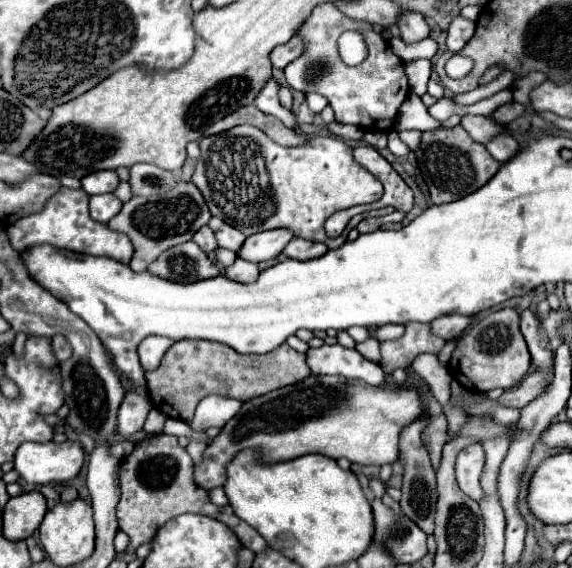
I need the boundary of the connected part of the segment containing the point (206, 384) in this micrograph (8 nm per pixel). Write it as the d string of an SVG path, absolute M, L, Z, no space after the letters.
M199 339L177 341L173 347L169 347L161 365L155 371L145 373L153 405L165 415L187 423L193 419L197 403L207 395L249 401L273 389L293 385L309 375L311 371L307 369L305 355L297 353L287 343L265 355L241 355L221 343Z

